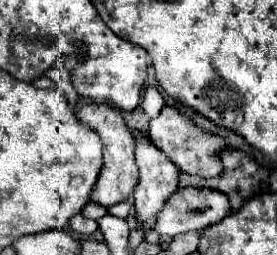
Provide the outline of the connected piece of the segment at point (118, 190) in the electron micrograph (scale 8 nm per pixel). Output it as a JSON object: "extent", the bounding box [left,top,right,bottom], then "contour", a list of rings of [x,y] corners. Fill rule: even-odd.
{"extent":[76,102,138,208],"contour":[[[90,102],[90,104],[82,104],[76,110],[76,116],[78,116],[80,122],[94,128],[100,134],[102,142],[104,142],[104,166],[100,170],[96,188],[92,192],[92,200],[102,204],[104,208],[110,208],[110,206],[114,206],[118,202],[128,200],[130,194],[134,192],[136,182],[138,182],[138,166],[136,166],[136,160],[134,160],[136,138],[130,132],[130,128],[126,126],[126,120],[122,118],[120,110],[114,108],[114,106],[108,106],[108,104]]]}

